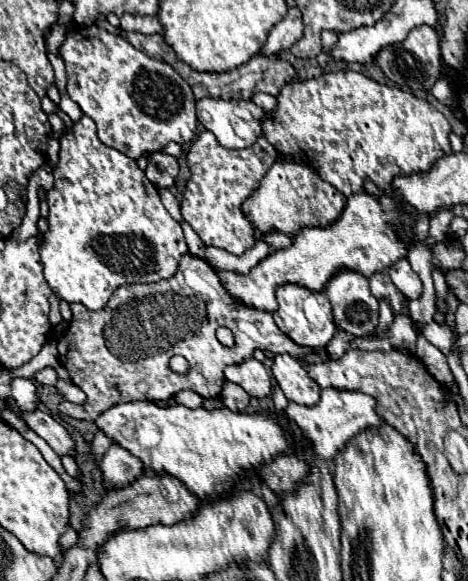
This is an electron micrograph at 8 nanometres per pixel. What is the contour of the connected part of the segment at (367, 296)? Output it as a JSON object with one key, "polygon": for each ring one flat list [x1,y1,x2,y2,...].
{"polygon":[[351,269,337,271,329,279,325,295,333,305,337,329,365,335,365,331,371,331,375,327,379,303,373,297,369,279,363,273]]}

